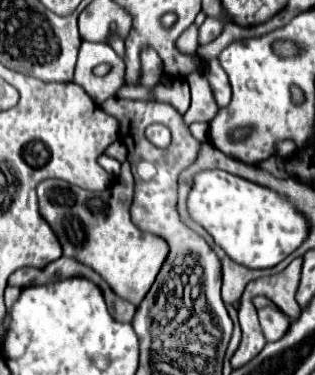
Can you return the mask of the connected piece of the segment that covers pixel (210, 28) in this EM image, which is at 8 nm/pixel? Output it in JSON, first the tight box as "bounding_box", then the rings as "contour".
{"bounding_box":[199,19,223,45],"contour":[[[205,19],[205,23],[199,27],[199,45],[205,45],[213,41],[223,29],[223,23],[219,19]]]}

